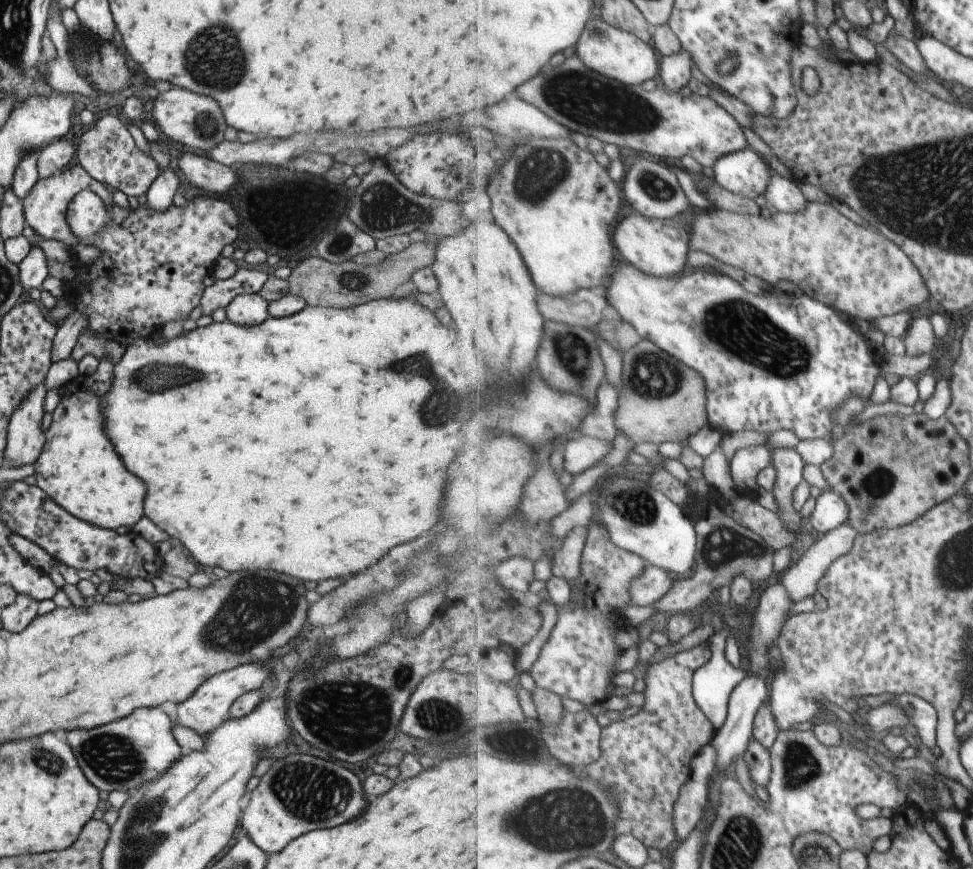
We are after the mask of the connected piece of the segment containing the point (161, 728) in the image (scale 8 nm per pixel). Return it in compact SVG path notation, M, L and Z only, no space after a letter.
M159 707L133 710L127 718L93 728L73 730L67 734L69 746L85 778L99 791L123 790L130 793L142 784L159 778L184 752L173 738L173 728L181 726Z

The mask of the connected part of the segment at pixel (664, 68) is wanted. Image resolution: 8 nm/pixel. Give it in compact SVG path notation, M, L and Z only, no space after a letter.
M685 47L674 55L664 57L661 63L660 78L665 89L678 93L693 80L693 68L698 68L693 55Z

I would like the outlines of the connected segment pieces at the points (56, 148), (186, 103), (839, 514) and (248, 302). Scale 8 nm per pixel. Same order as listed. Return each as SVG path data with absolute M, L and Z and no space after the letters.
M57 139L40 150L37 155L38 178L45 178L59 173L71 160L75 152L75 143L69 139Z
M171 86L164 93L157 94L153 101L146 107L146 114L166 140L177 142L191 150L201 150L201 152L208 152L224 140L226 122L219 104L213 98L194 93L186 88Z
M835 490L819 494L818 502L808 519L808 526L828 533L850 520L850 506Z
M257 293L241 294L224 308L227 321L237 326L261 324L267 317L267 302Z

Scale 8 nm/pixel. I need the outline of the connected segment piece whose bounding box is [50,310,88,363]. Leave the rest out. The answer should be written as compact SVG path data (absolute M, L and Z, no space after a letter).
M75 310L69 314L67 319L61 322L54 334L50 348L51 362L70 358L77 337L85 333L88 321Z

